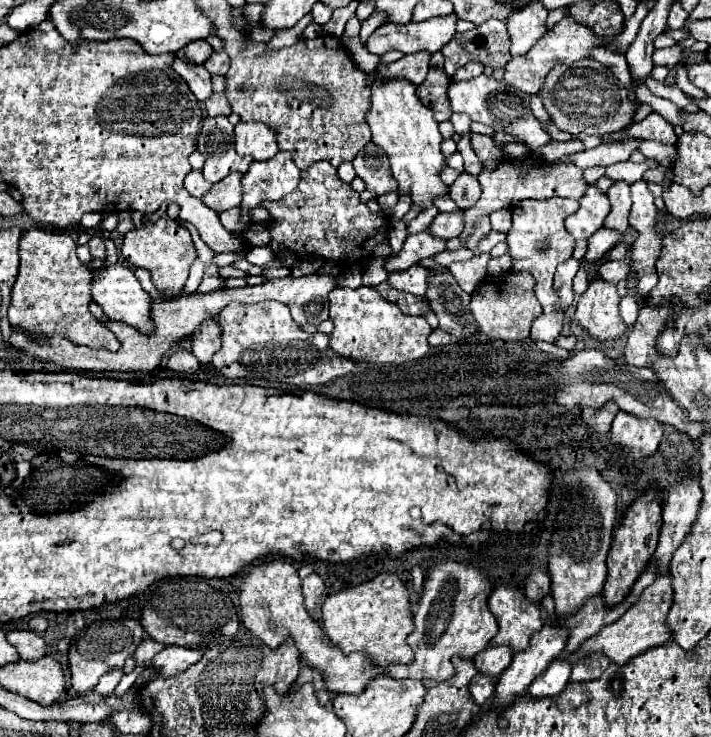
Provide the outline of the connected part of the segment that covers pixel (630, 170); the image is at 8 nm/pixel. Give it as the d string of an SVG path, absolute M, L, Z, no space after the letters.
M646 159L644 163L632 163L632 161L624 161L624 163L616 163L616 165L610 165L606 169L606 175L616 179L616 181L626 181L626 183L636 183L638 179L642 179L642 175L648 171L648 169L654 169L658 167L660 163L654 161L654 159Z

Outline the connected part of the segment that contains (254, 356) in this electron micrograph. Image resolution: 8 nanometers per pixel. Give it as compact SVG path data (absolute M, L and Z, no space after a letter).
M234 301L222 309L218 325L222 329L222 349L214 355L212 365L226 379L236 383L276 389L296 385L314 391L314 387L322 387L322 383L342 377L356 367L352 359L342 359L330 349L328 335L304 333L292 321L290 309L278 301L262 301L254 305Z

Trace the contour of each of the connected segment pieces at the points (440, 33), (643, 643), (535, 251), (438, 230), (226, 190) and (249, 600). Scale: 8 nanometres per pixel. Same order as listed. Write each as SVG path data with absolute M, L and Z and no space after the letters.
M444 15L444 17L432 17L422 23L386 23L378 27L366 41L366 47L374 55L384 55L390 49L398 49L402 53L418 53L418 51L440 51L456 33L456 21L458 17Z
M662 575L658 577L656 583L652 583L640 597L638 603L634 603L620 619L616 619L612 625L604 627L598 635L590 637L586 641L586 649L580 649L572 655L562 653L560 659L568 659L570 663L576 663L578 659L586 657L592 651L602 651L610 661L624 665L628 663L628 659L632 659L634 655L644 653L648 647L656 647L656 645L664 645L670 639L670 627L666 627L666 615L670 611L670 603L674 599L674 589L672 589L672 579L670 575Z
M546 199L546 201L522 201L512 207L512 229L506 233L506 245L508 253L514 259L512 269L514 271L530 271L536 279L534 293L542 305L542 315L538 315L532 323L532 339L534 341L546 341L554 343L562 331L562 319L564 311L560 309L560 299L552 289L552 277L560 263L572 257L574 251L574 237L566 231L564 219L578 209L578 203L574 199Z
M456 209L452 213L440 213L432 225L430 225L432 235L442 237L442 239L452 239L462 233L462 209Z
M228 175L220 183L216 183L202 201L210 209L214 209L216 213L238 207L238 203L242 203L242 183L240 183L240 179L242 179L242 175Z
M274 559L268 563L254 565L250 573L242 577L242 583L240 583L240 609L242 609L244 627L252 635L262 639L270 649L278 649L282 643L286 643L288 637L294 637L302 661L306 661L310 667L318 667L324 673L326 689L332 693L358 695L360 691L364 691L370 679L390 671L390 667L382 669L382 667L370 665L364 653L352 653L346 657L342 651L338 651L338 647L334 647L324 637L322 627L316 621L312 621L308 611L304 609L300 577L288 561Z

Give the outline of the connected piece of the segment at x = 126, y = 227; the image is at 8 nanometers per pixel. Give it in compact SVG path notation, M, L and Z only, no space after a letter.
M122 211L122 213L118 213L116 215L118 217L118 233L122 233L122 235L126 235L132 227L134 227L134 223L132 223L132 213L130 211Z

